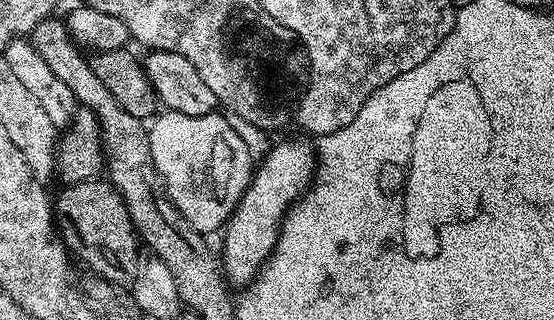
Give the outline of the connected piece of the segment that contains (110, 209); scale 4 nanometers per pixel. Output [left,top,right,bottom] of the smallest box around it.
[52,179,140,282]

